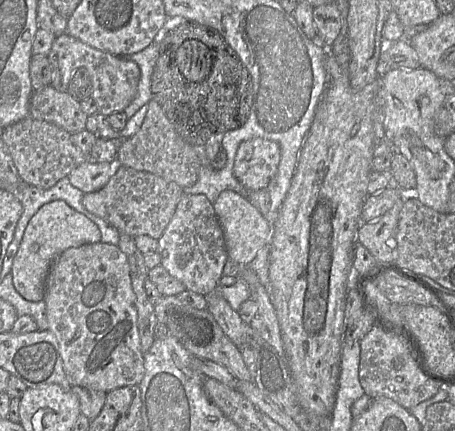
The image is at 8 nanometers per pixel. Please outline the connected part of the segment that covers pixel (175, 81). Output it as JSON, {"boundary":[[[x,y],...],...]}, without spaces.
{"boundary":[[[191,21],[176,24],[163,35],[151,93],[191,146],[205,145],[211,137],[243,126],[253,103],[252,79],[236,51],[216,29]]]}

